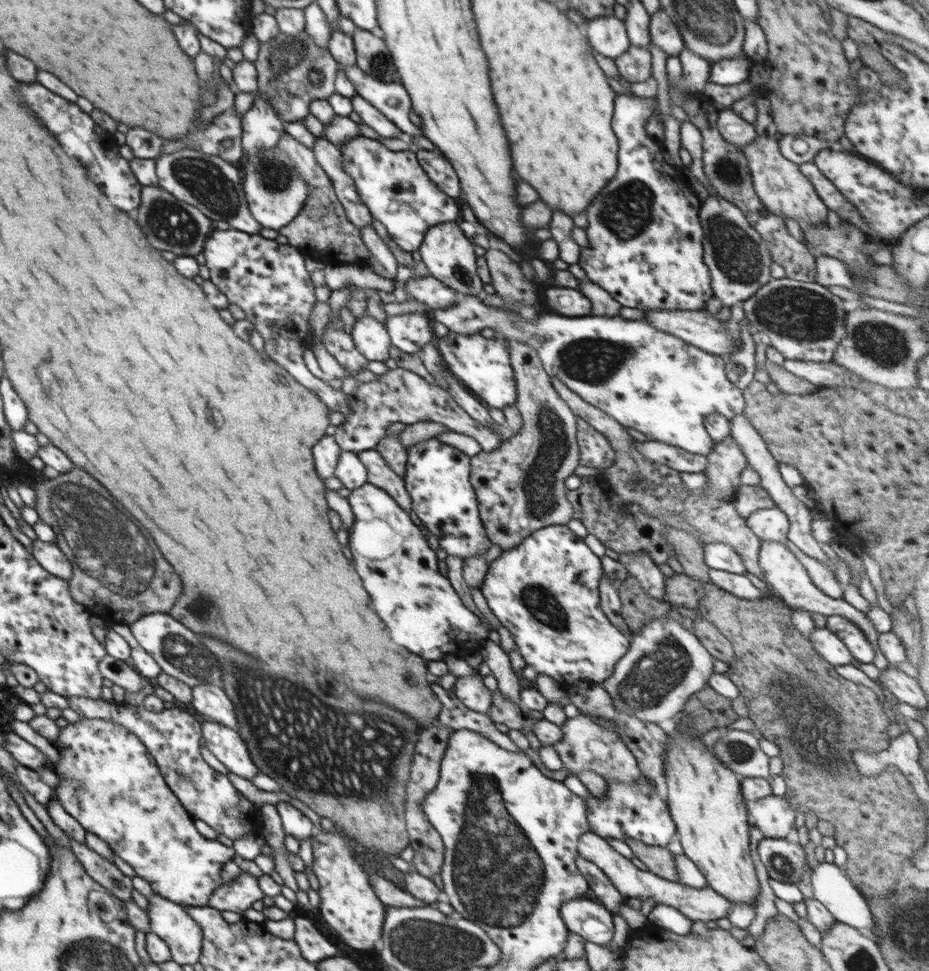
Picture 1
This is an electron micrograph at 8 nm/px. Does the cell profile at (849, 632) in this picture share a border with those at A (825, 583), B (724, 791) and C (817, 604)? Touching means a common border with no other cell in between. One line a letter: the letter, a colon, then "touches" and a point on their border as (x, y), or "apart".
A: apart
B: apart
C: touches (858, 628)

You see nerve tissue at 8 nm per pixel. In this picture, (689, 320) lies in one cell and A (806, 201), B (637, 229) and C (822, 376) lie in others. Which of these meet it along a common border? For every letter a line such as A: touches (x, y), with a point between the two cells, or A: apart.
A: apart
B: touches (672, 309)
C: apart

